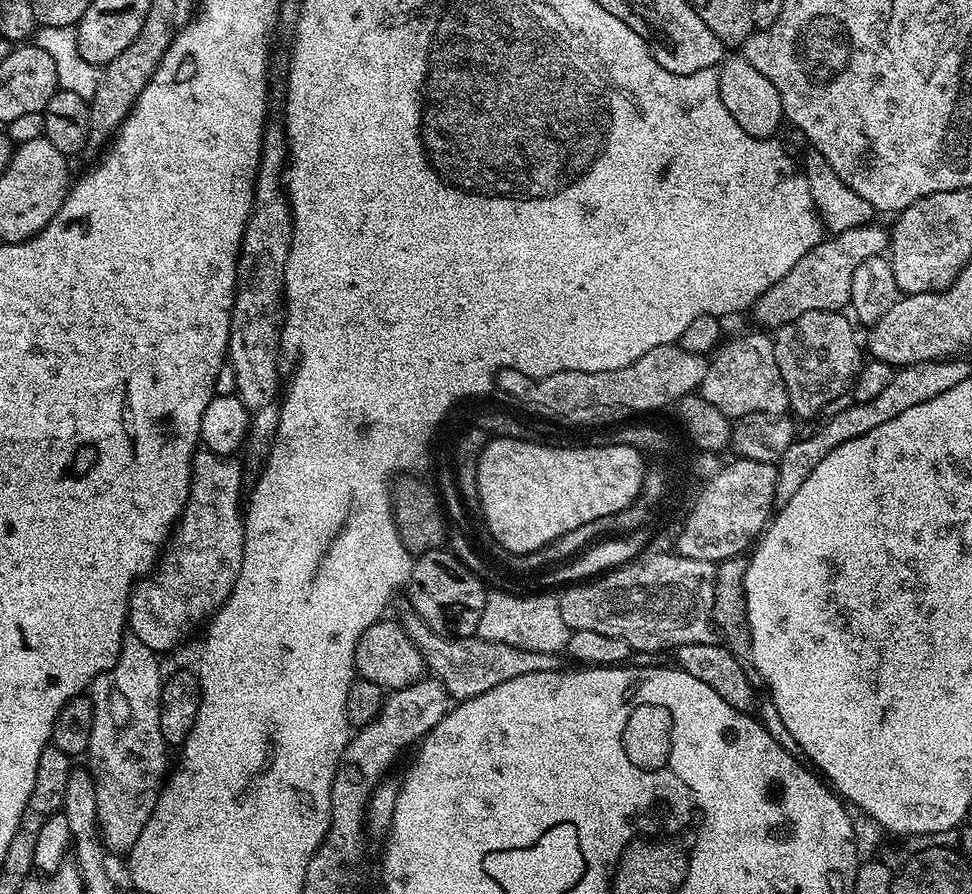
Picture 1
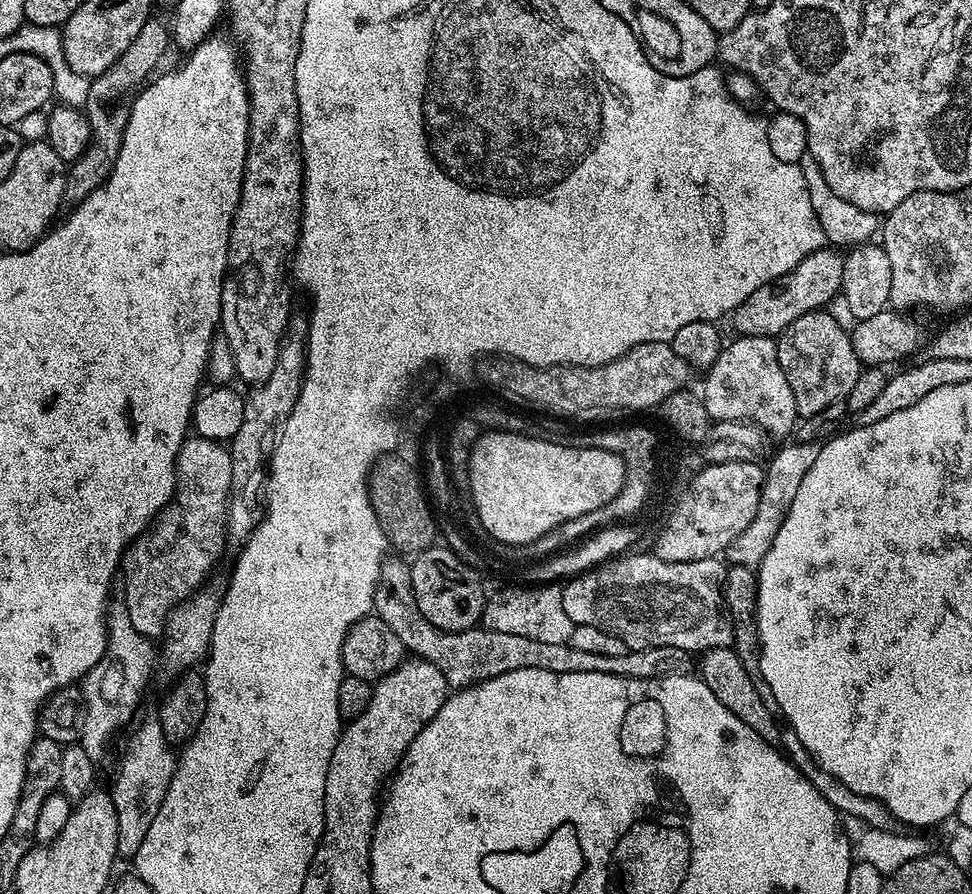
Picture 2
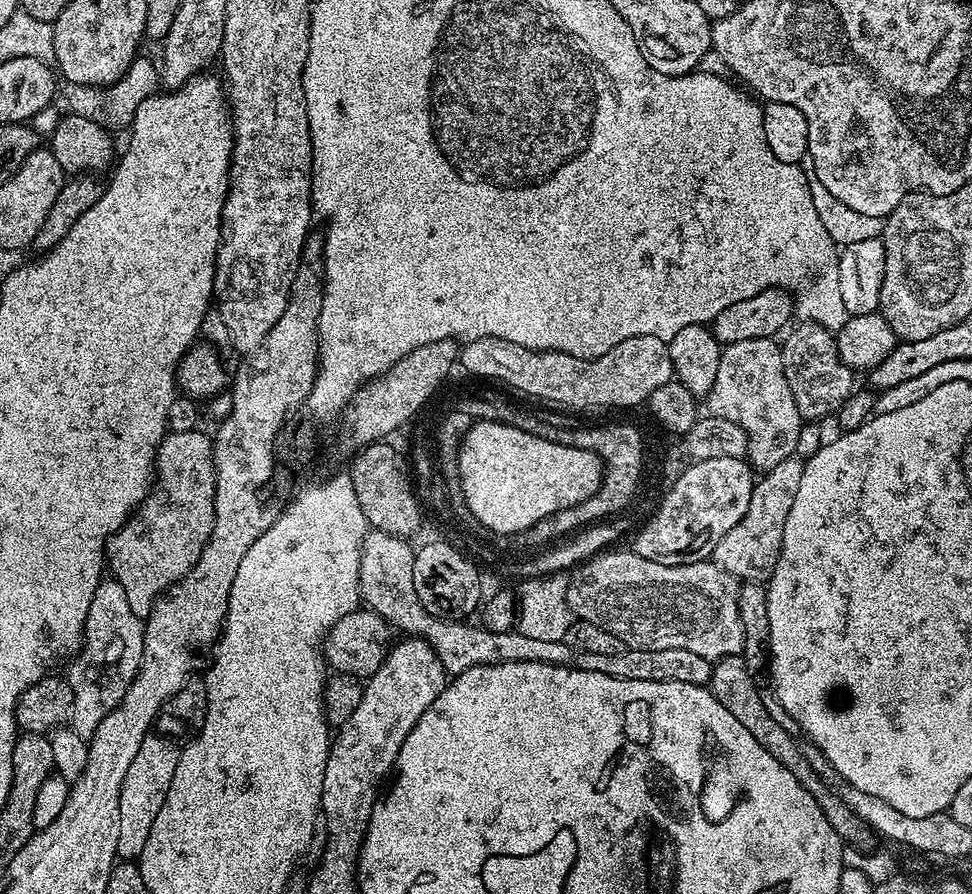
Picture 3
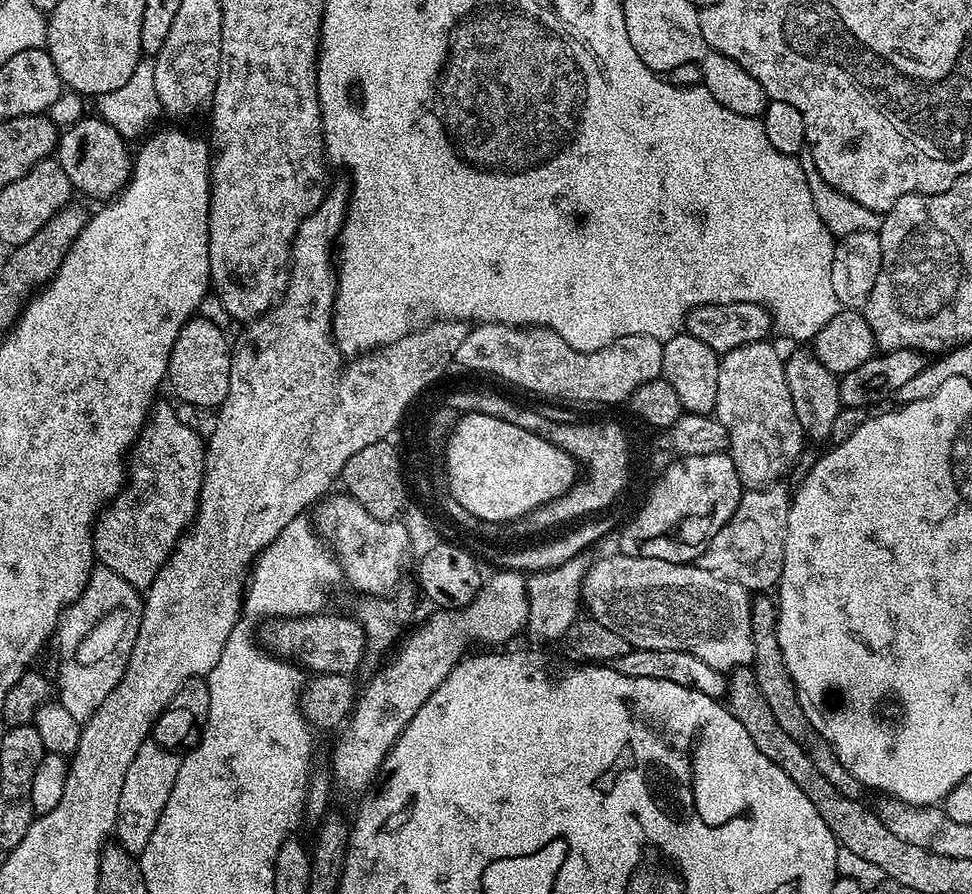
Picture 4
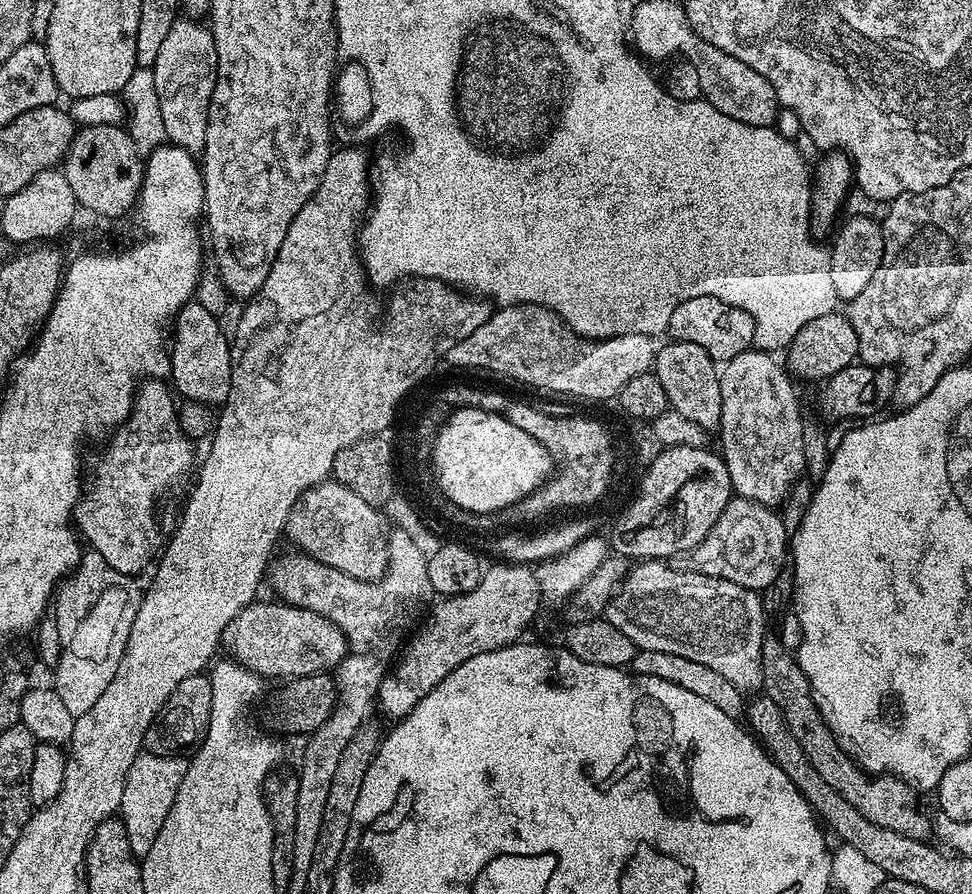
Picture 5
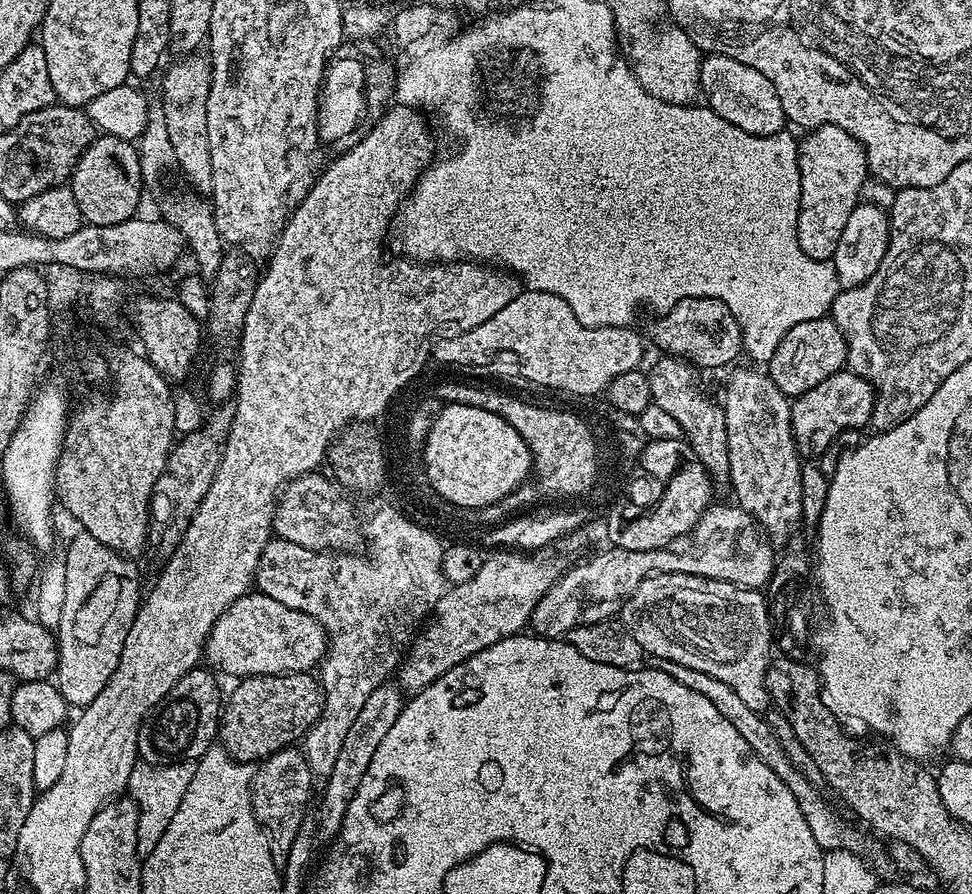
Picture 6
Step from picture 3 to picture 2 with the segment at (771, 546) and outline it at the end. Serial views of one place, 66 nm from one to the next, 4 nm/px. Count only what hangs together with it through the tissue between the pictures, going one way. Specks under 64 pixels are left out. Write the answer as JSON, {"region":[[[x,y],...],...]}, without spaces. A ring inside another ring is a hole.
{"region":[[[816,442],[788,444],[771,453],[766,464],[762,494],[758,498],[758,514],[754,514],[750,526],[746,526],[744,532],[736,535],[736,541],[727,548],[726,560],[729,565],[759,569],[762,558],[766,558],[766,550],[770,550],[770,546],[774,544],[774,534],[778,534],[778,526],[782,526],[790,510],[790,502],[794,502],[794,494],[798,494],[798,486],[802,486],[802,478],[806,478],[806,470],[810,470],[810,466],[814,466],[814,458],[818,458],[819,449],[820,444]]]}

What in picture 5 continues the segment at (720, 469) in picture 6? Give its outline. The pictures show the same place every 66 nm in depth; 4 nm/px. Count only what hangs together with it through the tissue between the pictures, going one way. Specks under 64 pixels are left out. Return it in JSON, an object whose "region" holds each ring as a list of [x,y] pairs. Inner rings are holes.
{"region":[[[669,339],[667,343],[657,347],[654,371],[658,382],[662,382],[662,390],[666,390],[669,409],[690,418],[690,422],[698,422],[705,430],[719,429],[722,386],[717,361],[712,360],[702,346],[694,346],[694,342]]]}

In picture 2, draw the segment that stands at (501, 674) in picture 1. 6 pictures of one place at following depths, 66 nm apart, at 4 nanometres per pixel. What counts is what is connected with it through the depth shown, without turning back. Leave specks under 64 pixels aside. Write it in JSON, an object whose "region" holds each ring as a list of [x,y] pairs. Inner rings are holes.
{"region":[[[385,559],[384,566],[380,574],[380,583],[374,594],[374,612],[379,616],[394,634],[398,634],[398,642],[413,657],[430,662],[442,670],[442,678],[446,678],[448,688],[459,690],[469,688],[471,684],[477,684],[490,678],[498,678],[498,674],[506,674],[510,670],[550,670],[554,674],[614,674],[622,678],[631,680],[653,680],[663,676],[679,676],[687,673],[688,668],[693,667],[694,660],[686,650],[678,650],[678,646],[650,646],[649,648],[634,648],[621,655],[601,655],[590,654],[589,651],[576,650],[571,644],[559,644],[558,642],[534,642],[534,638],[522,638],[522,634],[502,634],[493,628],[477,626],[468,628],[464,632],[447,632],[438,626],[434,626],[418,610],[418,602],[414,598],[412,589],[412,570],[407,563],[403,564],[400,560]]]}

